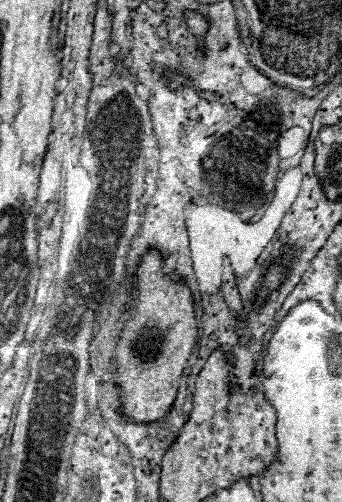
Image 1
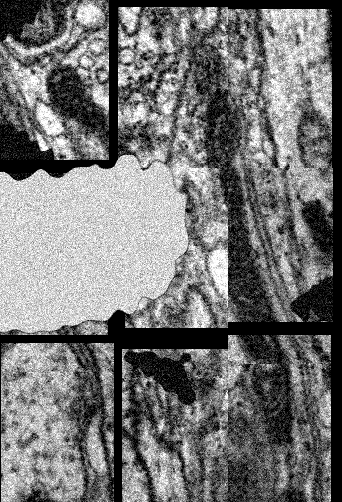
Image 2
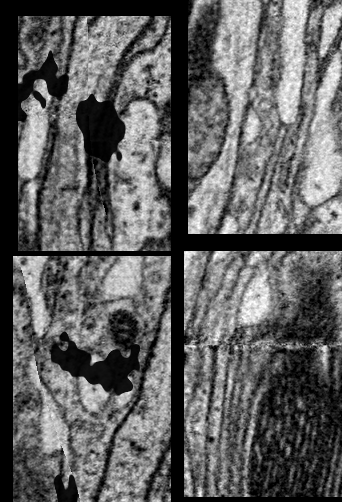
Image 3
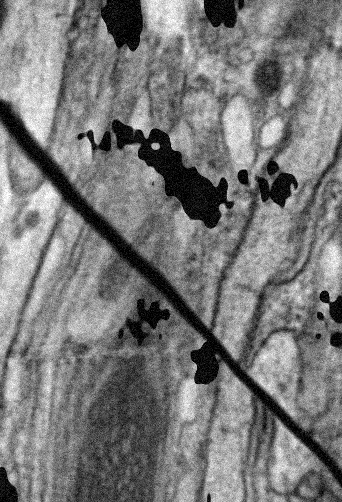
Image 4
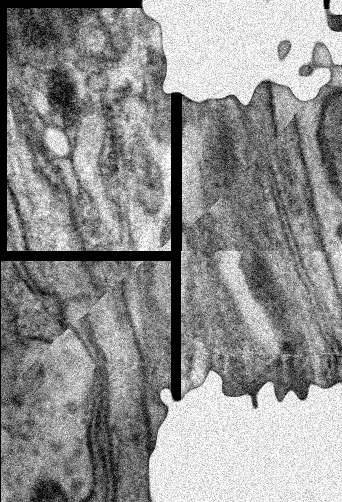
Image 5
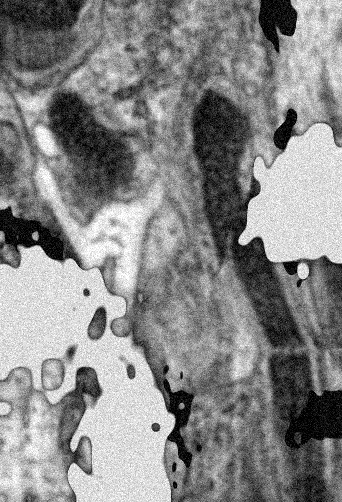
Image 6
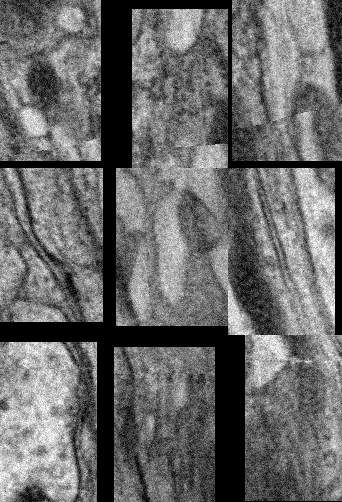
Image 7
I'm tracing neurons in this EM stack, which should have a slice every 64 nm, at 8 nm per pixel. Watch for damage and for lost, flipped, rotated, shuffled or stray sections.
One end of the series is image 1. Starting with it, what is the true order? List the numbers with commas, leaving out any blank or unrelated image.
1, 6, 2, 7, 5, 4, 3

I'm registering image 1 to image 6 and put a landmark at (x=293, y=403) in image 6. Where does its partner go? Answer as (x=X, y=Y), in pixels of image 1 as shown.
(x=54, y=401)

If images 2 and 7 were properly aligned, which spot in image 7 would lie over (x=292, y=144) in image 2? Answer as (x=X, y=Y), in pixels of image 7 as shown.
(x=317, y=126)

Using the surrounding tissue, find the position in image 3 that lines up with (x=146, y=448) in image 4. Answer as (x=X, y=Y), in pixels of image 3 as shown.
(x=316, y=438)

